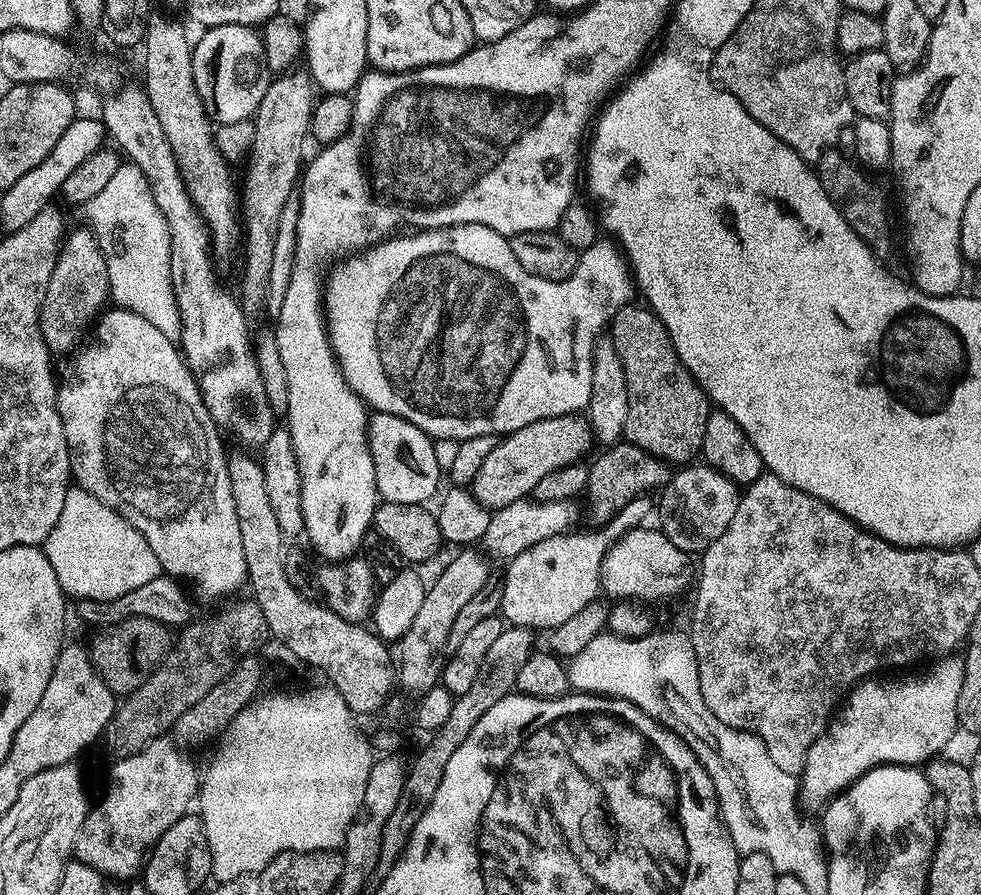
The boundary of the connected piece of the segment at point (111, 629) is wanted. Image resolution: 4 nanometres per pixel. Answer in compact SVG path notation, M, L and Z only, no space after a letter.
M126 618L117 624L106 624L87 645L92 667L106 682L106 686L117 697L124 698L141 688L143 682L167 655L170 647L169 629L150 618Z

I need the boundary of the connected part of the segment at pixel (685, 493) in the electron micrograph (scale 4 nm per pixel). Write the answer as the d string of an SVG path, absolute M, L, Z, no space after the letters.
M690 464L673 475L660 495L660 530L686 554L700 554L725 532L742 494L739 485L716 468Z

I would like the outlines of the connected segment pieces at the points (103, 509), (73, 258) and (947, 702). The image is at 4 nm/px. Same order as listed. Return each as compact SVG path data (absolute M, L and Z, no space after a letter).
M79 486L69 487L58 522L54 522L54 530L50 530L42 547L50 566L54 566L61 589L72 598L116 600L162 572L144 535L106 502Z
M91 227L76 228L65 235L60 253L56 259L54 272L46 282L40 298L38 329L41 337L48 338L52 332L51 343L64 348L71 340L83 334L84 328L93 327L94 321L105 311L110 300L108 291L108 267L96 241Z
M952 654L937 659L933 664L936 664L933 668L925 672L912 672L909 676L888 676L885 680L865 678L848 693L834 719L806 754L804 771L798 777L798 796L801 801L809 800L820 810L833 796L839 796L872 768L879 768L882 764L920 766L941 755L946 742L950 741L950 736L958 727L958 694L962 694L964 661L959 655Z

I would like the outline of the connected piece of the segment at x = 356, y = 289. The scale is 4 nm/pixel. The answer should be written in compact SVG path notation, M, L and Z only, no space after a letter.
M455 224L449 228L416 230L411 234L413 236L400 236L397 240L388 238L383 242L373 243L371 246L365 247L359 254L352 254L347 258L341 259L339 263L337 263L341 264L333 270L332 277L330 277L329 280L327 277L326 283L322 288L322 312L326 317L326 335L332 349L332 354L335 357L336 365L340 368L341 375L344 376L344 380L348 383L349 387L352 388L352 391L364 401L369 409L385 412L386 414L394 414L398 418L406 418L406 422L418 426L427 436L431 436L436 440L455 440L457 442L469 440L475 436L496 436L497 434L517 432L518 430L522 430L522 426L526 426L530 422L538 422L542 418L564 416L587 409L588 399L592 393L592 352L596 349L596 341L601 335L600 330L603 326L605 329L611 316L614 315L618 309L625 308L628 304L633 303L634 300L634 297L632 297L632 290L634 292L634 276L630 271L630 265L623 251L621 251L611 239L609 239L610 241L604 240L604 238L596 239L591 246L583 249L583 251L579 253L576 261L576 269L570 278L566 278L562 282L550 282L546 278L534 278L534 274L526 274L526 270L522 270L522 266L518 263L518 258L514 258L514 250L510 250L509 237L490 230L490 226L482 226L481 224Z

